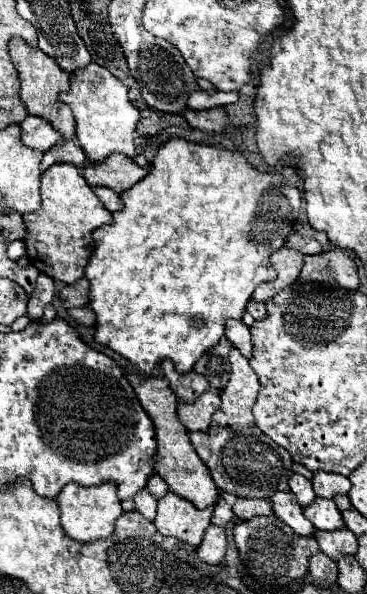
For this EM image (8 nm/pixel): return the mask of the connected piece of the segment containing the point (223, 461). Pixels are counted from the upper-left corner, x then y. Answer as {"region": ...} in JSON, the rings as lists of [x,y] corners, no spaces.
{"region":[[[234,348],[230,352],[230,382],[222,392],[222,404],[214,412],[208,436],[210,436],[210,458],[206,462],[216,486],[222,492],[234,494],[238,498],[264,498],[268,500],[274,492],[288,492],[288,480],[292,472],[290,454],[278,446],[274,440],[264,436],[264,432],[256,426],[252,416],[252,406],[258,396],[258,378],[250,368],[248,360]]]}

